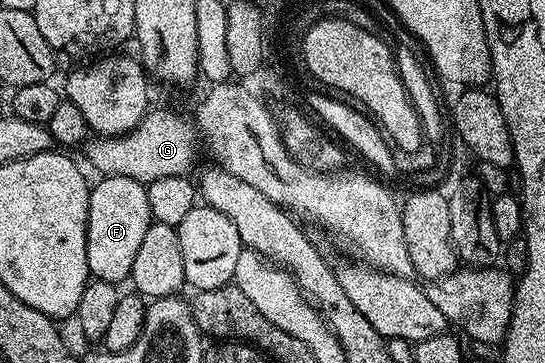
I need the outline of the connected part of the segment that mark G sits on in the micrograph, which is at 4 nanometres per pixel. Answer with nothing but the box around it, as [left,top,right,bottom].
[87,108,196,183]

